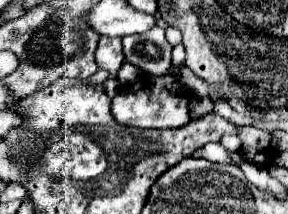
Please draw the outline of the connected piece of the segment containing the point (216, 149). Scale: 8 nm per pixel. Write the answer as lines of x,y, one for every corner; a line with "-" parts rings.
207,143
203,147
203,157
209,161
215,161
215,163
237,163
229,157
229,153
219,143

